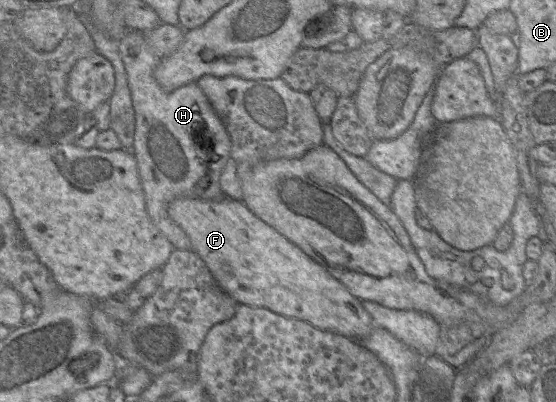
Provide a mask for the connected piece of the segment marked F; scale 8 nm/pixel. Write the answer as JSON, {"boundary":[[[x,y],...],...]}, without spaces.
{"boundary":[[[180,197],[169,204],[167,213],[186,233],[191,250],[204,261],[220,288],[238,304],[263,307],[284,317],[302,320],[321,330],[356,341],[368,336],[376,327],[360,299],[282,234],[255,216],[243,202],[229,197],[219,200]]]}

